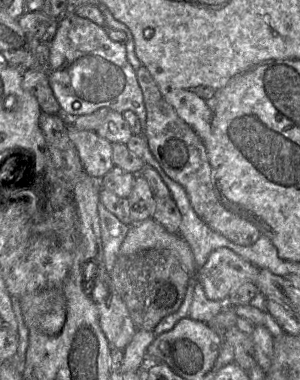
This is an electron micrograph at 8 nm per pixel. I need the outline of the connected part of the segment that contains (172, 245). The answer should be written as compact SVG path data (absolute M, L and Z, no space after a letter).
M153 218L132 224L119 248L119 256L129 256L148 249L167 249L191 276L197 271L193 252L180 234L169 233Z

